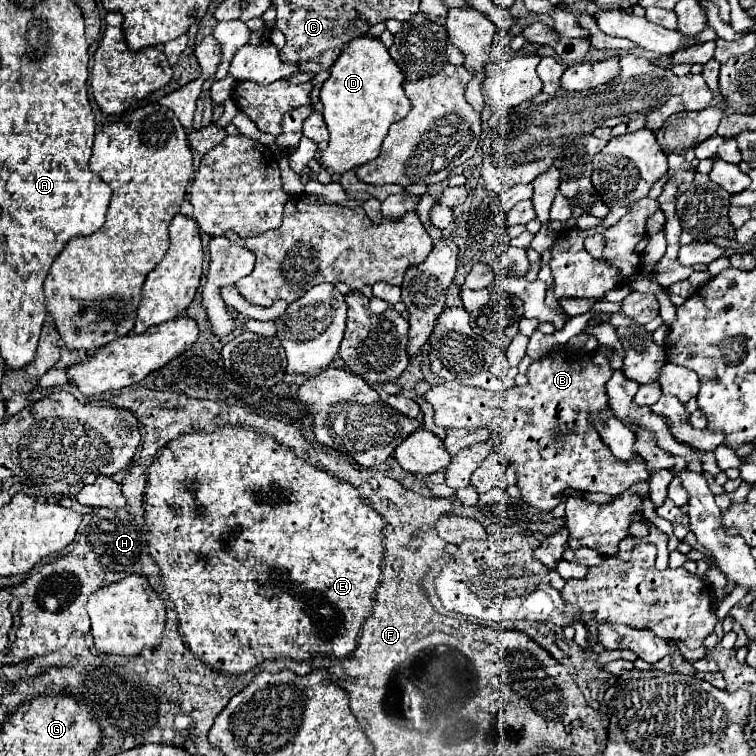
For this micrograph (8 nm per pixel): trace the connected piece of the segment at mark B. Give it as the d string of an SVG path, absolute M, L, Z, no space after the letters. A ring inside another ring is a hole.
M597 349L585 355L553 351L529 365L529 383L520 386L496 364L493 373L499 375L503 383L499 389L465 387L449 381L431 387L423 397L435 409L435 423L445 429L485 427L491 431L495 447L509 457L517 473L517 487L525 503L549 511L557 505L565 487L583 493L601 491L615 497L635 481L648 481L649 470L639 457L633 461L619 461L613 457L589 421L593 417L611 415L605 383L613 375L609 365L613 353L613 349Z

